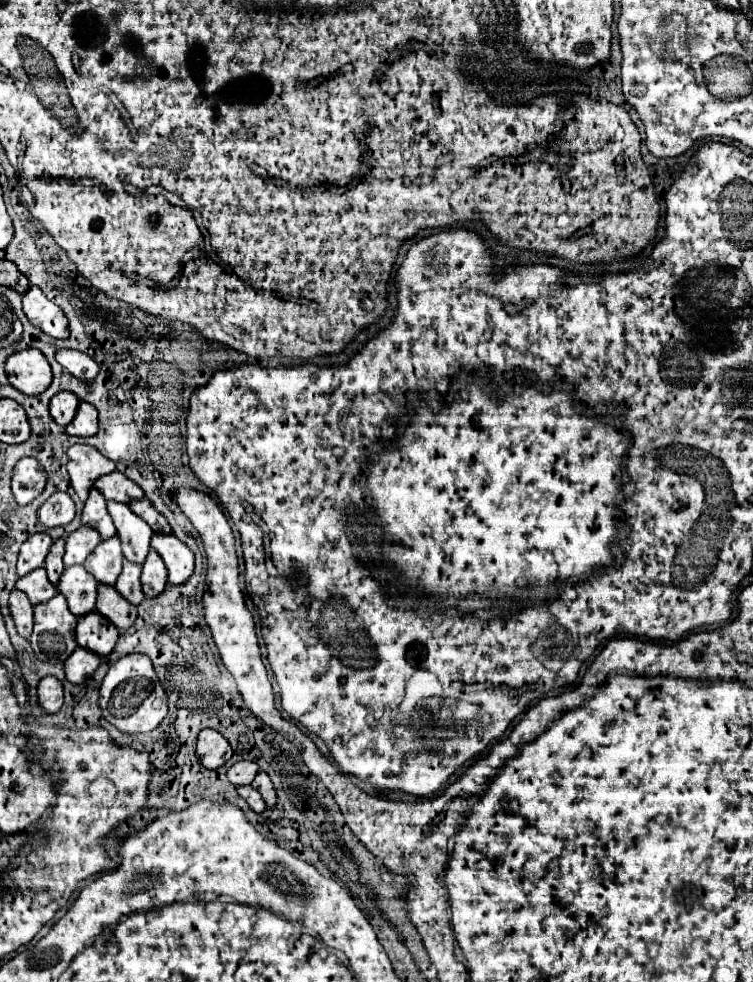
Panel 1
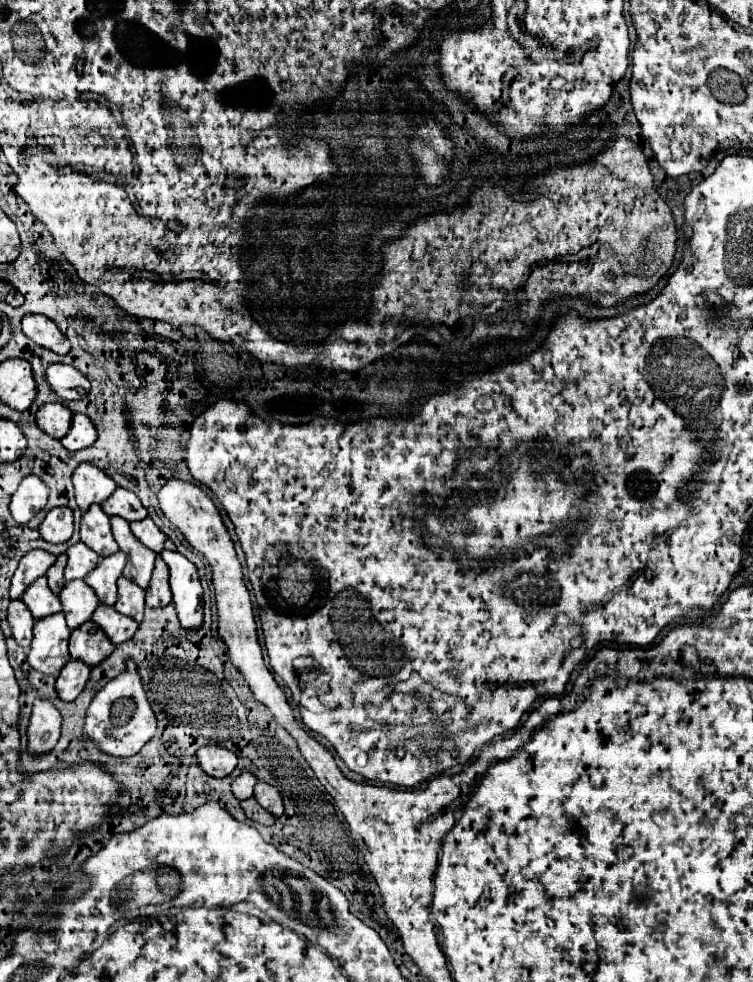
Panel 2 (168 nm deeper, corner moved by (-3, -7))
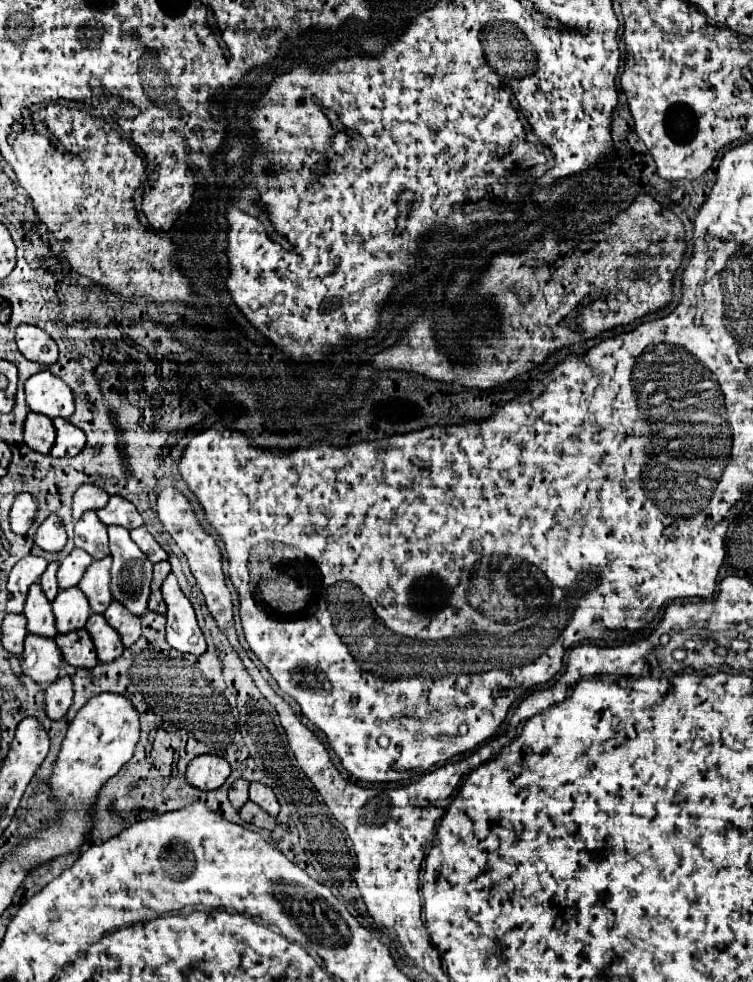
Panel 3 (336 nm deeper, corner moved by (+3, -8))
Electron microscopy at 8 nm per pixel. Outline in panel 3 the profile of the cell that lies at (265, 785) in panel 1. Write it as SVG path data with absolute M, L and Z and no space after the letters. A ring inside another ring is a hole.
M251 782L251 788L249 788L249 798L261 806L265 812L269 812L271 816L277 816L279 812L279 802L273 794L273 790L265 784L259 784L259 782Z

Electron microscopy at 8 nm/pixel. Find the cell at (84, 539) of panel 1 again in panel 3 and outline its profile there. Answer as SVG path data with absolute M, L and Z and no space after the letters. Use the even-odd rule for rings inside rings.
M73 548L71 554L61 562L61 568L57 570L59 588L77 586L77 582L81 580L81 576L85 574L85 570L89 568L91 562L93 562L93 558L85 550Z

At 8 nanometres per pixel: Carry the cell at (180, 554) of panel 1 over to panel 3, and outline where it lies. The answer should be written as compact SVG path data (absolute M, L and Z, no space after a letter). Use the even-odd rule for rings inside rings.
M171 572L163 586L163 600L167 604L167 642L171 648L189 654L203 654L205 652L205 638L199 630L195 610L189 598L181 592L175 574Z

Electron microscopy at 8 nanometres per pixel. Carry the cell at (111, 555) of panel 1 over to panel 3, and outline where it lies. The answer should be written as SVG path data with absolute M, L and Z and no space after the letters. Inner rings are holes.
M111 556L101 558L101 560L93 560L93 564L87 568L81 582L77 584L83 590L83 594L89 598L91 612L103 614L107 610L107 606L111 604L111 600L113 600L111 590L109 590L111 562L113 562Z

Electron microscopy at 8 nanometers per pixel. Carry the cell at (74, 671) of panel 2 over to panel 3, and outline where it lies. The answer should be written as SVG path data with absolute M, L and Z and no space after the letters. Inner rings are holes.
M61 676L61 680L55 680L45 690L45 710L47 716L57 720L63 718L73 702L73 682L69 676Z

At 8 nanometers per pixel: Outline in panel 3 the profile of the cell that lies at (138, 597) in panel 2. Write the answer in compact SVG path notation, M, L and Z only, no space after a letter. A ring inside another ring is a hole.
M113 600L103 616L119 632L125 646L131 646L141 636L141 618L133 616L127 608L123 608L119 600Z

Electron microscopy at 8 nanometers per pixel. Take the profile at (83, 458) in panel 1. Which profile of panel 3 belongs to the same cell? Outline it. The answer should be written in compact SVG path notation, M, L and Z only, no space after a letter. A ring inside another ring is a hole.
M81 484L73 494L73 518L81 518L87 510L99 510L107 504L109 494L95 484Z

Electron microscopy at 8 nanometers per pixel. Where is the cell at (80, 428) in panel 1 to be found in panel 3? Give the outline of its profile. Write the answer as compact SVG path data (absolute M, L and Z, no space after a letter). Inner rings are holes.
M55 418L53 420L55 430L57 430L57 440L51 450L51 456L75 456L85 448L85 432L73 426L65 418Z

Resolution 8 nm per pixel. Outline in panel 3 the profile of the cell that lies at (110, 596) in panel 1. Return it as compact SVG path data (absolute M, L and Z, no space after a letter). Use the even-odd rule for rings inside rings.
M91 614L87 620L87 632L97 648L97 656L101 662L115 660L123 652L123 642L119 632L115 632L101 614Z

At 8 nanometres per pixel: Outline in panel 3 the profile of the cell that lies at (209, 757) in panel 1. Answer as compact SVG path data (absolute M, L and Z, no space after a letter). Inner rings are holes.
M201 754L193 758L187 766L189 784L201 790L217 790L227 780L229 774L231 774L231 768L227 760L215 754Z

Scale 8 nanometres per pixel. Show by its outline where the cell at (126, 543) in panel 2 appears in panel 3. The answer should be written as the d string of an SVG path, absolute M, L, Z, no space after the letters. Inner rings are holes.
M111 526L109 528L109 542L111 542L111 556L113 556L113 568L111 568L111 592L113 592L113 598L119 600L121 604L125 604L133 614L141 616L147 610L153 562L131 540L127 528Z

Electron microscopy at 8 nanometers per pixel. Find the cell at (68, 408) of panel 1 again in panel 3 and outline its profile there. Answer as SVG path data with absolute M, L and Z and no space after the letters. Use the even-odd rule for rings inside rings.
M29 412L25 420L25 442L29 448L49 454L53 442L55 442L55 426L53 420L47 416L41 416L37 412Z

